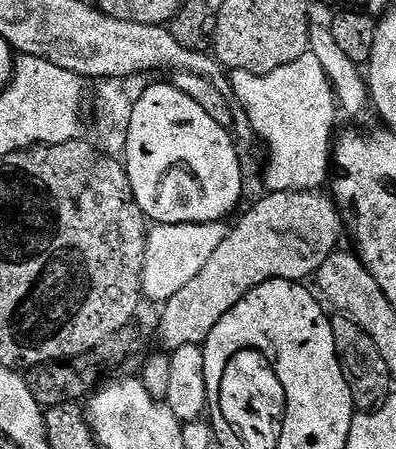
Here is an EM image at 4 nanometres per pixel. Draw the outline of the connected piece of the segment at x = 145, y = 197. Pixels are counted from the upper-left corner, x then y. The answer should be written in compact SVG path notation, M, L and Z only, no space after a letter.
M151 83L136 106L129 125L127 178L143 216L155 225L223 221L243 197L243 168L234 136L208 112L171 83Z

